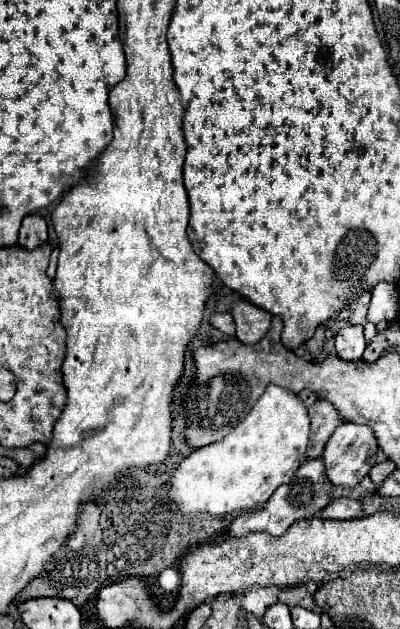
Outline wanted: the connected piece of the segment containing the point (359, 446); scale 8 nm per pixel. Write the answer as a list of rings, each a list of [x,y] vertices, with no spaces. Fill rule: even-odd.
[[[355,423],[339,425],[329,437],[329,441],[325,443],[325,449],[321,455],[327,479],[333,485],[355,487],[375,465],[375,453],[377,453],[377,441],[375,441],[373,431],[367,425],[355,425]]]

